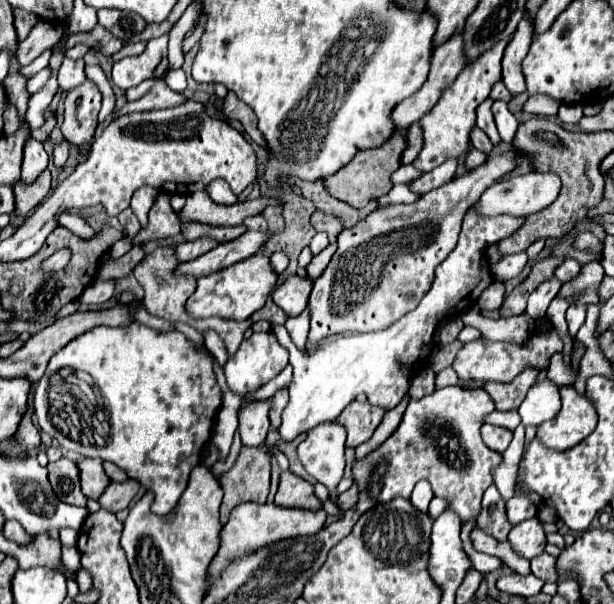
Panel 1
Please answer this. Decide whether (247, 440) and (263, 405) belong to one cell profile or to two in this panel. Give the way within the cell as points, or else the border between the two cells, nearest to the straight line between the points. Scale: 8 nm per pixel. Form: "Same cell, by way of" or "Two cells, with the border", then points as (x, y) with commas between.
Same cell, by way of (252, 435)

